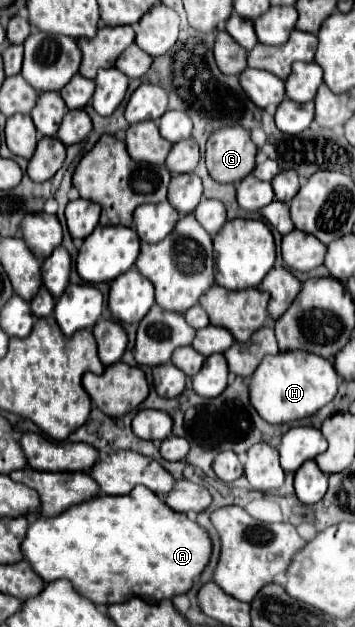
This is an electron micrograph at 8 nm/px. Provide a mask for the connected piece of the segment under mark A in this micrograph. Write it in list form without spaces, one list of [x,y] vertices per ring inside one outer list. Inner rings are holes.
[[[135,486],[125,496],[99,496],[89,502],[77,504],[55,518],[39,518],[29,524],[23,540],[25,560],[31,562],[33,570],[45,580],[55,582],[67,578],[75,590],[95,604],[117,604],[127,598],[143,598],[147,604],[155,604],[177,594],[191,590],[195,578],[201,576],[211,558],[211,538],[205,528],[187,516],[171,510],[157,494],[145,486]]]

